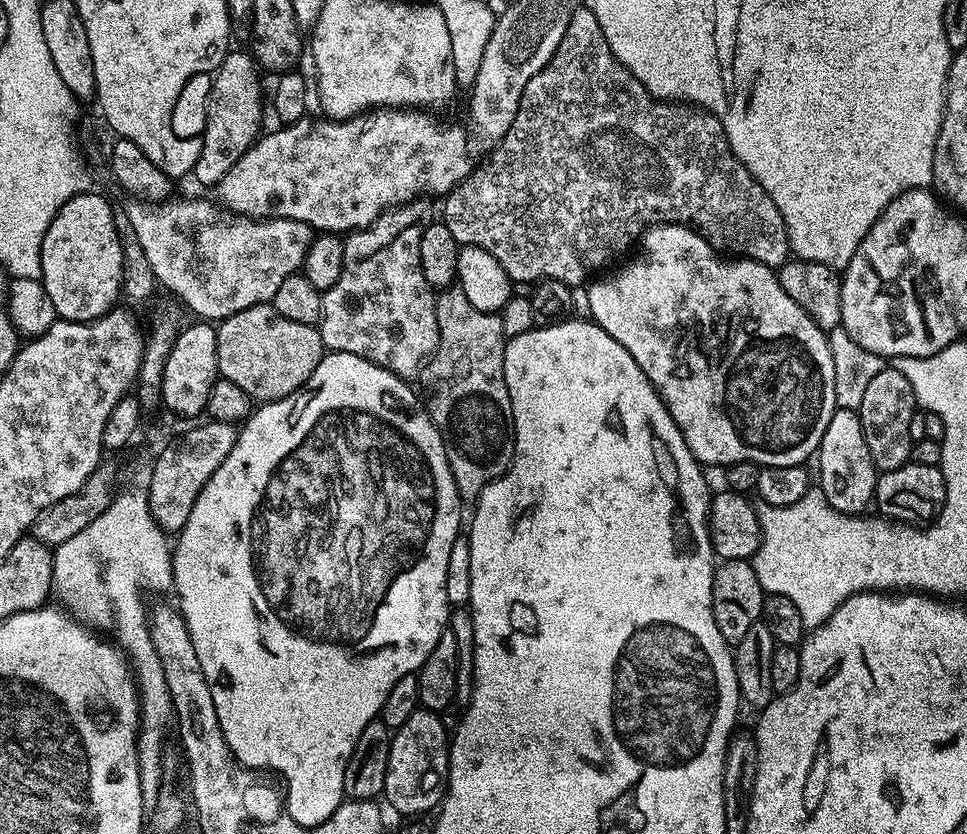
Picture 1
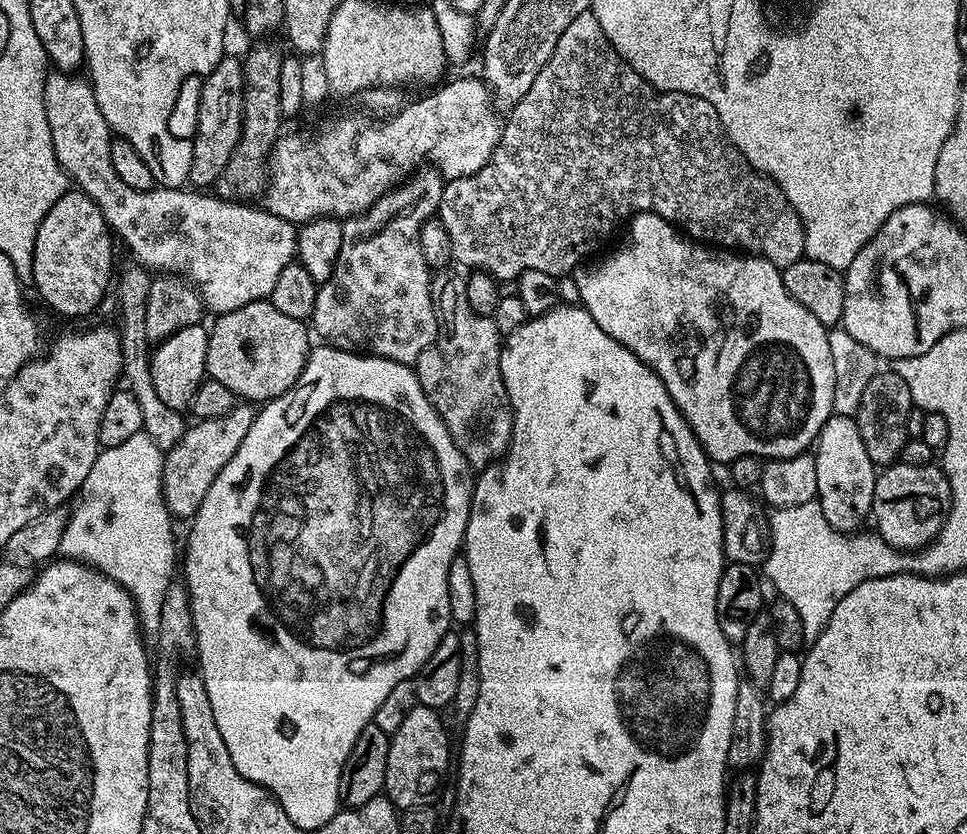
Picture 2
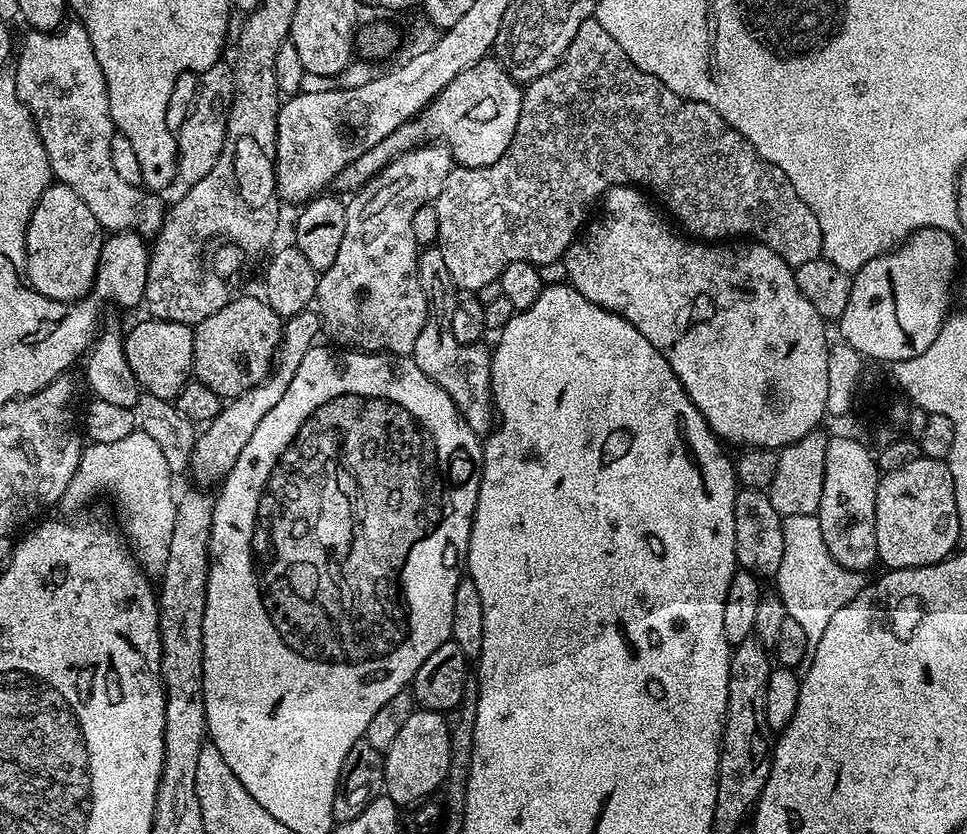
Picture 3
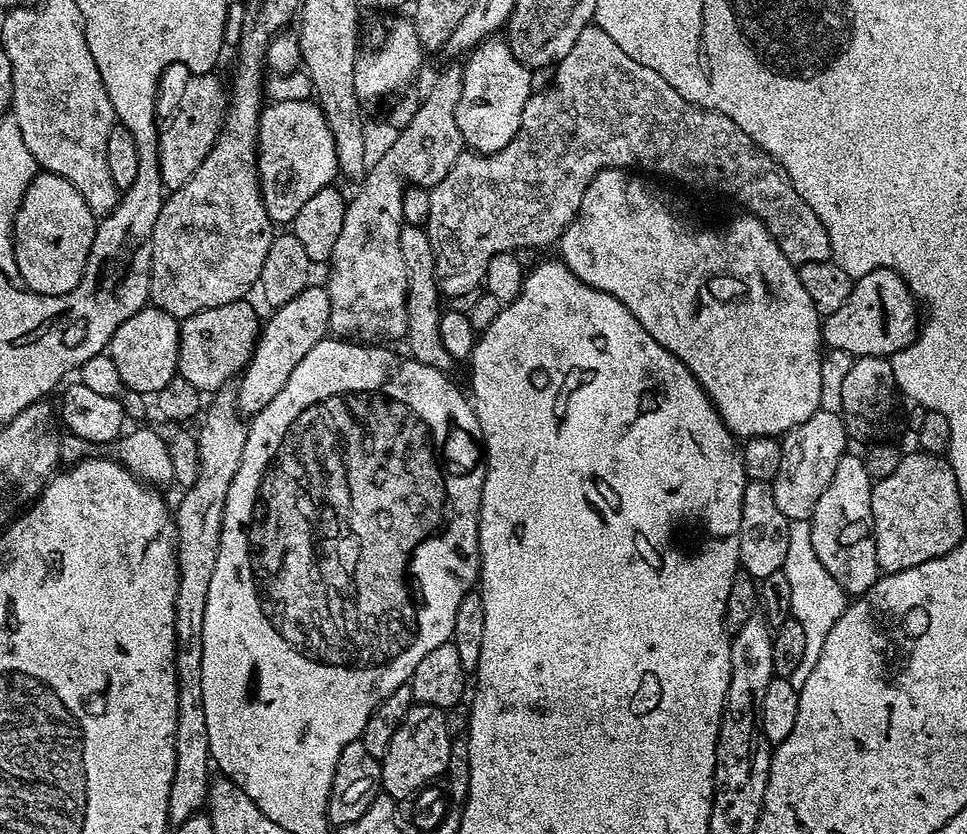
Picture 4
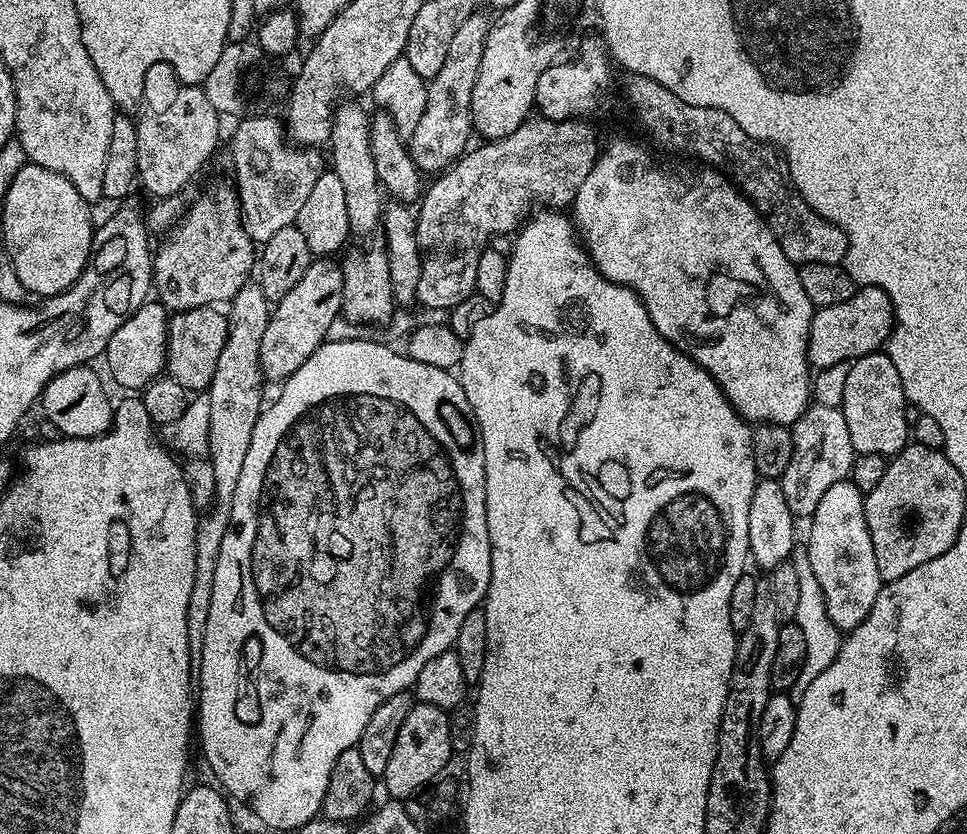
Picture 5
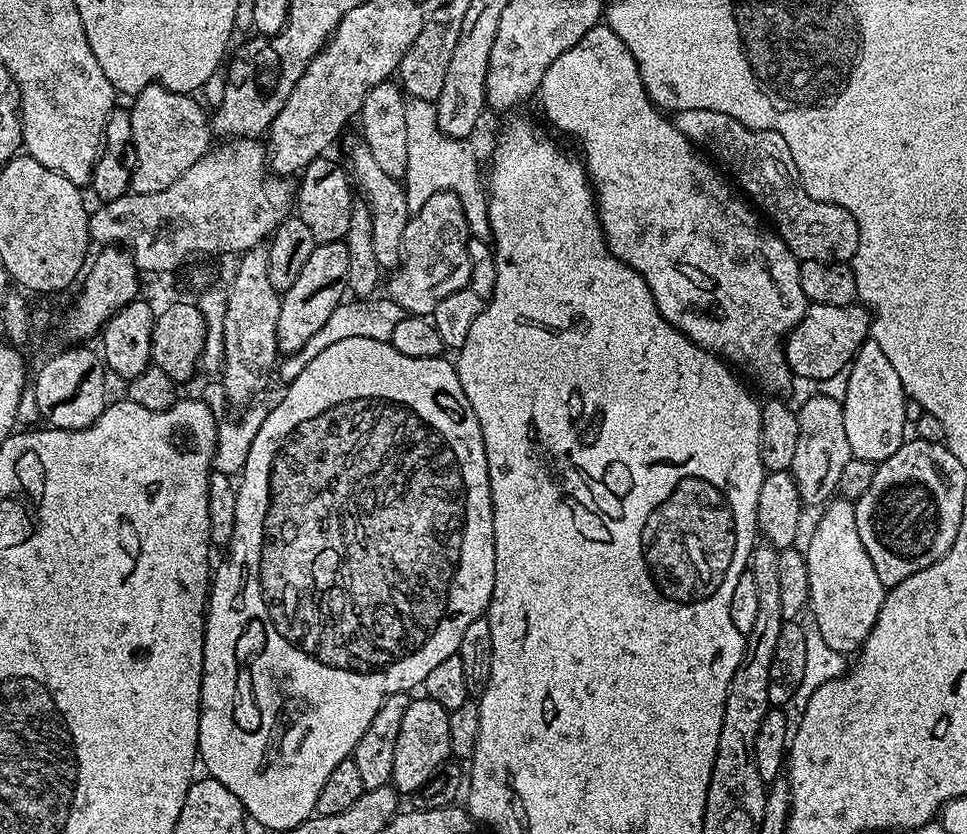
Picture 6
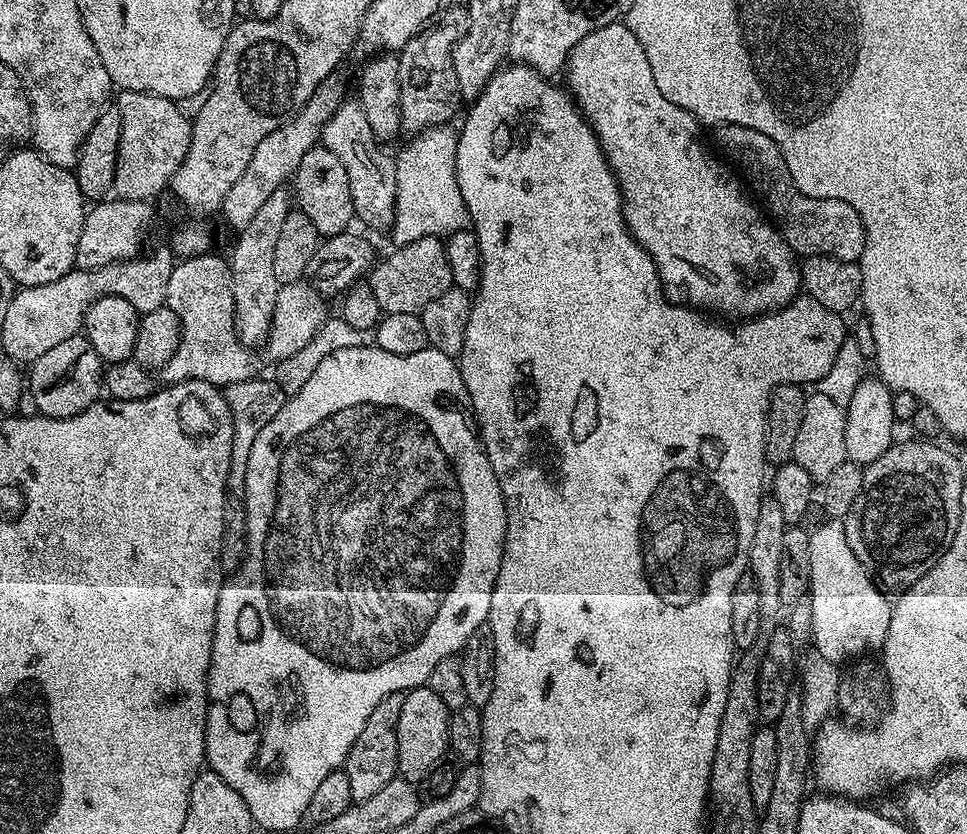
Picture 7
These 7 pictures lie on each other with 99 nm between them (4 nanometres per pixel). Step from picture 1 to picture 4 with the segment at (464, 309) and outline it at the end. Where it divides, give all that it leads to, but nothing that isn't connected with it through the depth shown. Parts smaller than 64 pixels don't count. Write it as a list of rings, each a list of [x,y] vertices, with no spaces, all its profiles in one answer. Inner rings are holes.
[[[405,226],[400,229],[400,241],[402,242],[402,254],[406,258],[408,267],[408,334],[406,345],[410,351],[411,359],[429,364],[432,368],[448,370],[454,364],[451,354],[443,348],[440,341],[437,317],[432,317],[432,295],[437,295],[436,282],[436,257],[432,243],[428,240],[428,233],[420,226]]]

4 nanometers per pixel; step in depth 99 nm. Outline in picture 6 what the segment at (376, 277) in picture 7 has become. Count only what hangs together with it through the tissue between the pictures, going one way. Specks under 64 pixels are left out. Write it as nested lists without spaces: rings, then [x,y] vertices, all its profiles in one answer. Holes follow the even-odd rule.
[[[455,191],[440,192],[409,215],[404,235],[404,250],[400,253],[400,267],[386,280],[386,296],[398,306],[402,306],[408,314],[431,317],[438,302],[469,287],[470,235],[463,204],[463,199]]]

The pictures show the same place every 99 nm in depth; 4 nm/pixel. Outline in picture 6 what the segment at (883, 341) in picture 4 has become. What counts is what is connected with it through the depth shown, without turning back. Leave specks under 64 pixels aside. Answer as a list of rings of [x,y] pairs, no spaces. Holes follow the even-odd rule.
[[[853,302],[846,306],[809,303],[808,313],[786,337],[784,356],[788,366],[797,377],[805,376],[808,380],[834,378],[834,374],[845,371],[855,359],[865,340],[869,339],[871,326],[872,316],[867,307],[859,303]]]

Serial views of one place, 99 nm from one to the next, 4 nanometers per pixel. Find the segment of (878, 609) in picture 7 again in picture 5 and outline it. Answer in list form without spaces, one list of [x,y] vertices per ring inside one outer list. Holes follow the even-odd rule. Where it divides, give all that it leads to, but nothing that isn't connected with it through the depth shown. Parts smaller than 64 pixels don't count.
[[[851,479],[834,482],[834,486],[822,494],[822,502],[818,502],[818,510],[814,510],[810,518],[812,529],[806,541],[808,561],[824,591],[828,617],[844,634],[868,617],[882,587],[878,558],[874,558],[874,542],[866,526],[864,497],[865,493]]]

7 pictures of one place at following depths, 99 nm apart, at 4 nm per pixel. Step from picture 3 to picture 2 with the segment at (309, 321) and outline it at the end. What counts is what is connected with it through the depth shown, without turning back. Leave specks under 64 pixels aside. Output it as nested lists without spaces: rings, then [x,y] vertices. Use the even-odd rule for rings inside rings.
[[[240,402],[226,414],[209,420],[197,419],[196,425],[188,426],[181,440],[173,448],[167,449],[162,474],[164,505],[177,521],[191,521],[196,511],[202,506],[202,498],[214,486],[214,478],[222,474],[222,466],[234,458],[242,438],[250,434],[250,426],[256,421],[257,409],[251,403]]]

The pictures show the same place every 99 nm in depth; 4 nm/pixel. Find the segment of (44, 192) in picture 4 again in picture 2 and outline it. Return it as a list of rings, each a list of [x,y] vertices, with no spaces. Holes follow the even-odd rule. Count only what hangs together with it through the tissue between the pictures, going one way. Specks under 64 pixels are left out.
[[[69,190],[42,218],[34,242],[34,266],[31,283],[40,296],[56,312],[64,316],[84,316],[104,300],[112,276],[112,240],[102,210],[88,195]]]

